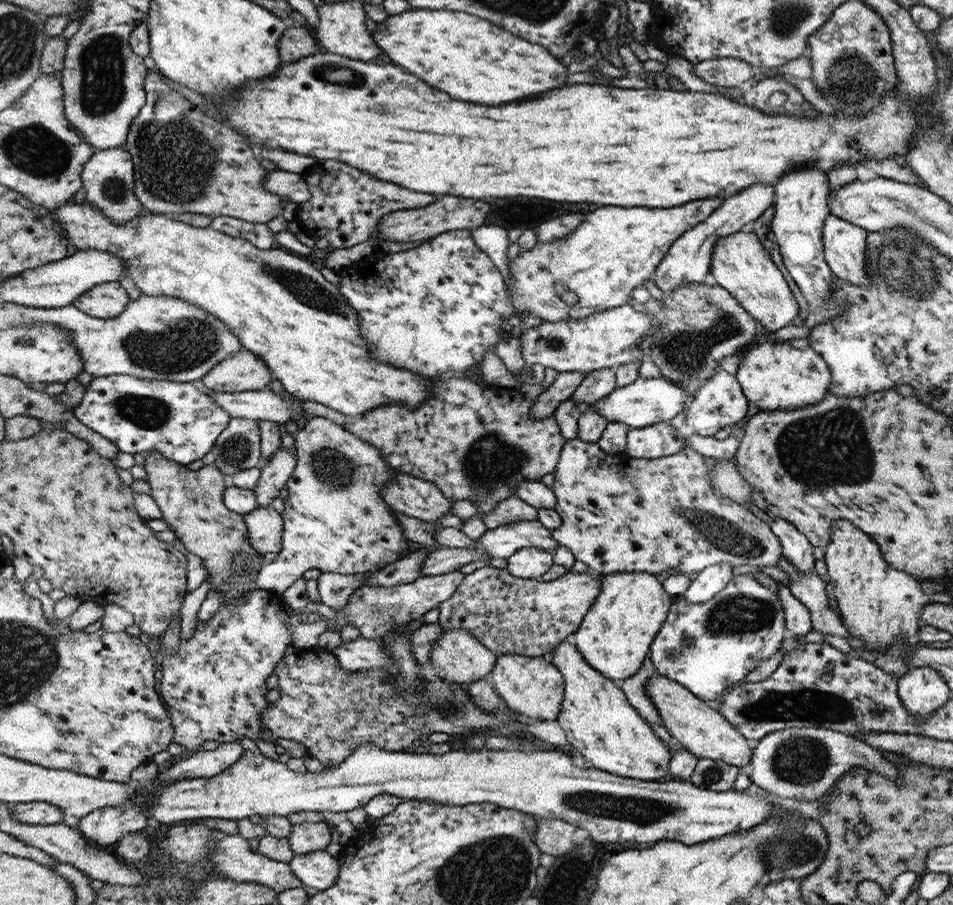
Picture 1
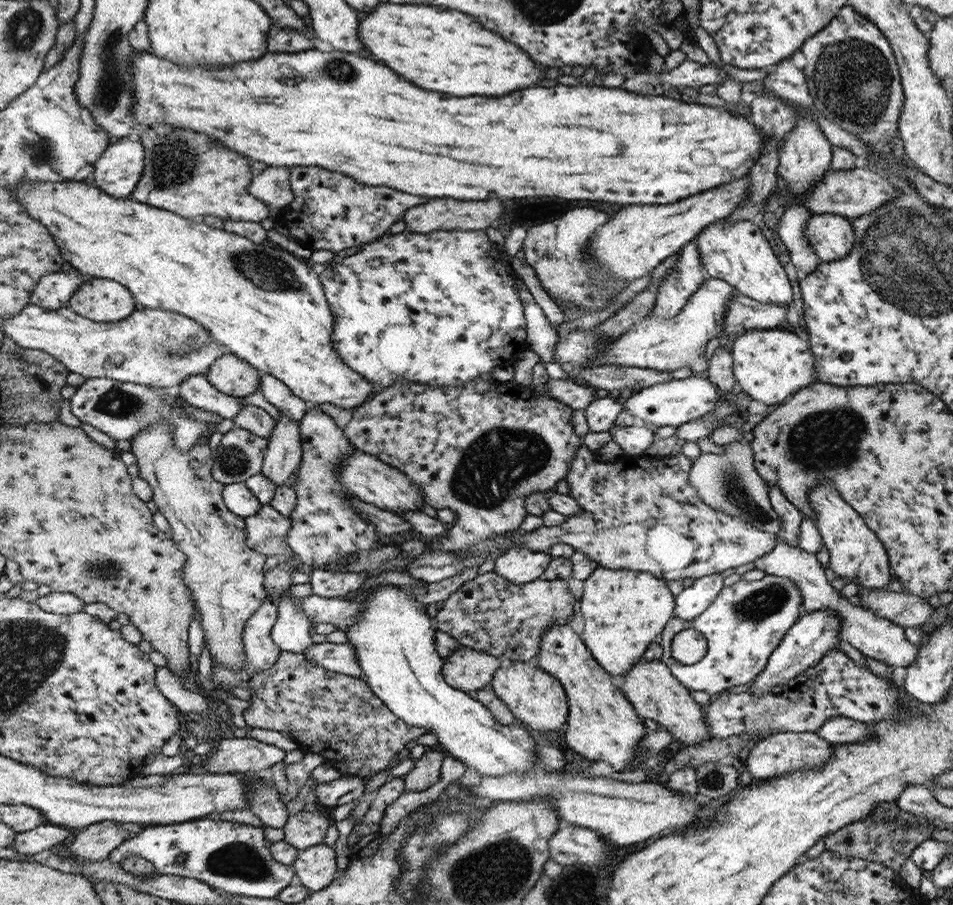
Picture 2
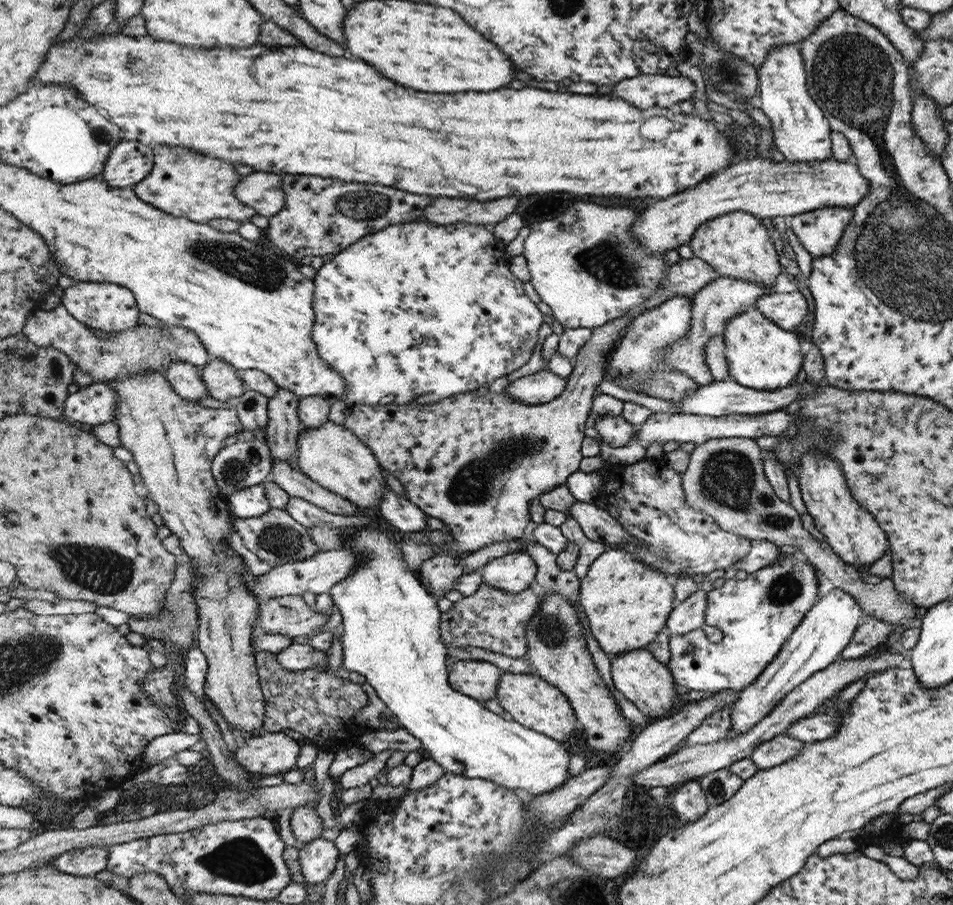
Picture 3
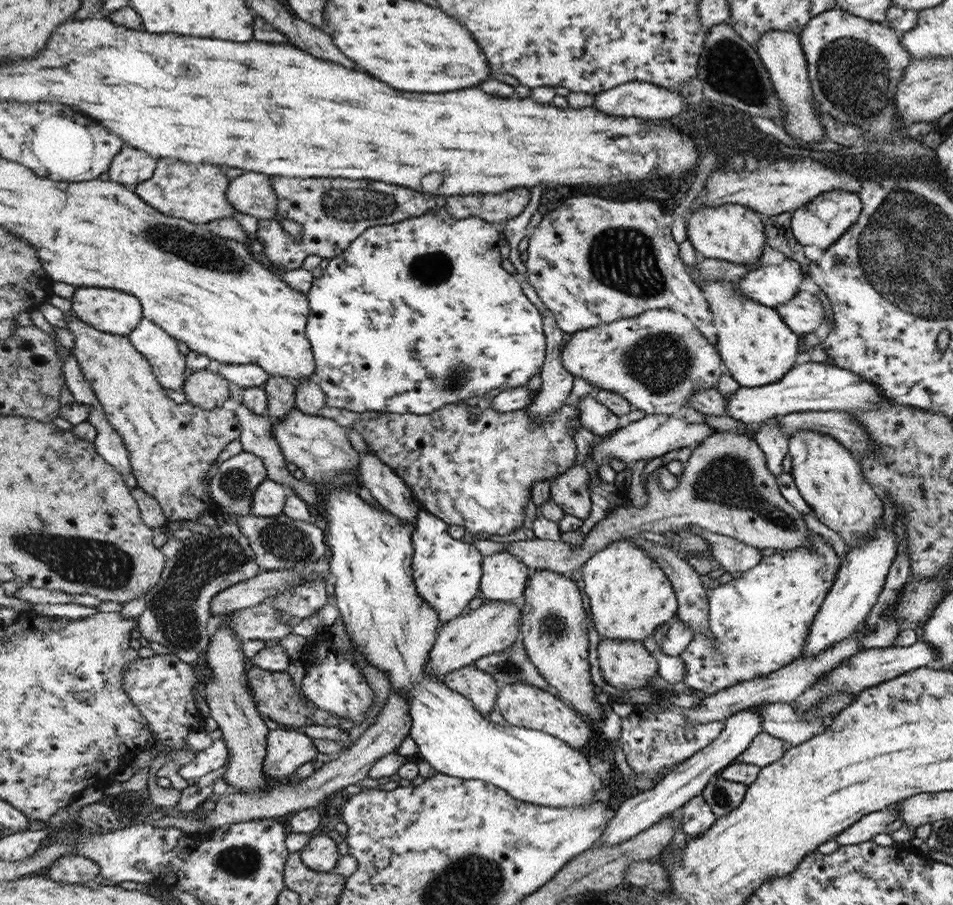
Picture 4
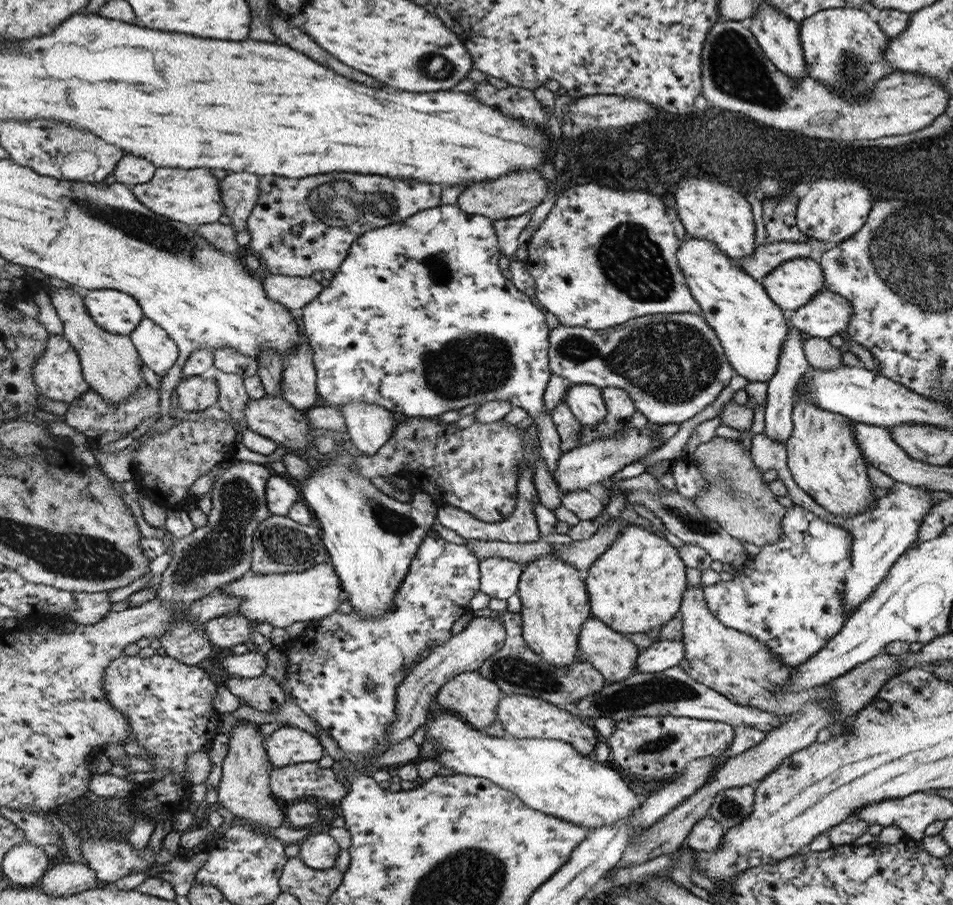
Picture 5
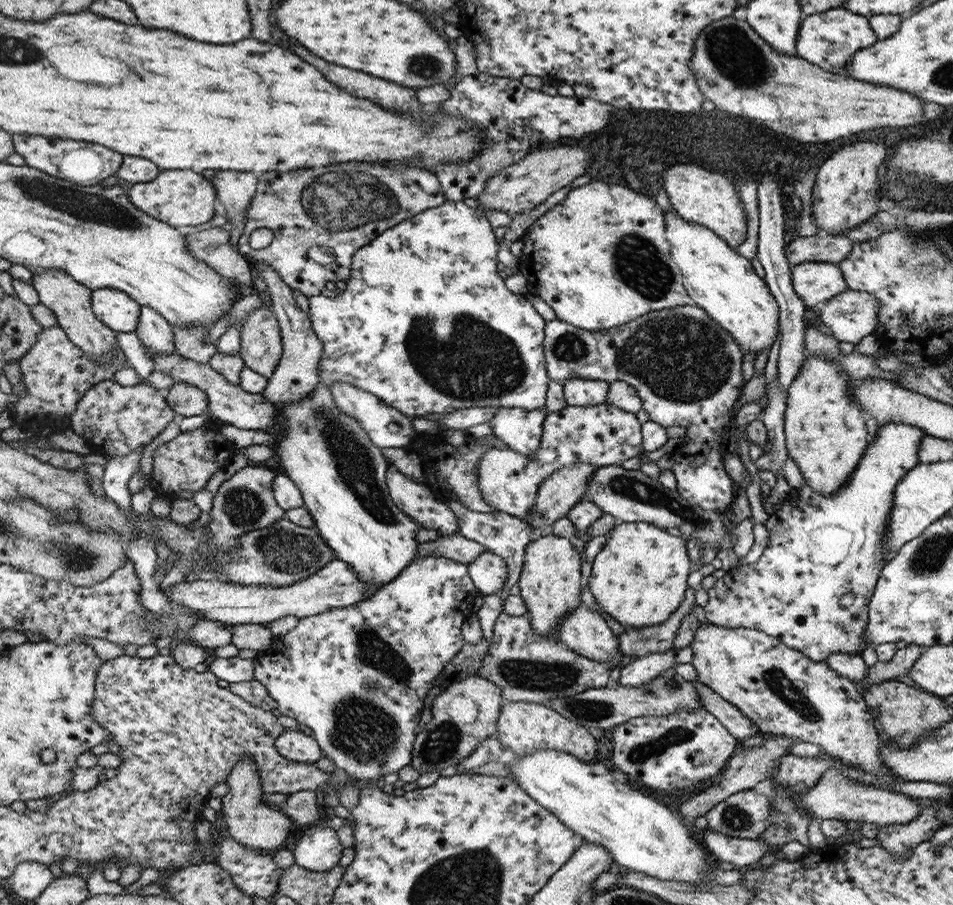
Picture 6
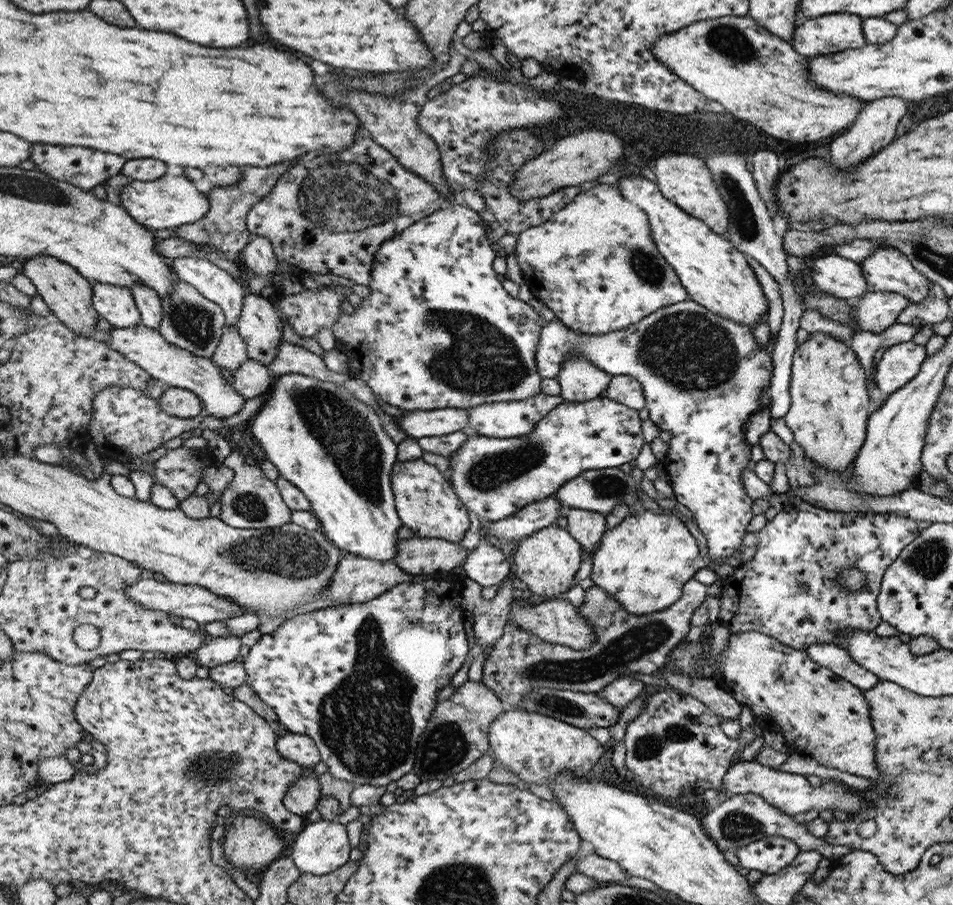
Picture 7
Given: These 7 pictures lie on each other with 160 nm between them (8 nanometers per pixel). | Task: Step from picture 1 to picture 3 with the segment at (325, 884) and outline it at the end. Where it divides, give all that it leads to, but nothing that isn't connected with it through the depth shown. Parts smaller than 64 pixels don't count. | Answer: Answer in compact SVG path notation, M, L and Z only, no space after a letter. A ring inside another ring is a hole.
M322 836L299 846L299 863L305 881L324 882L334 872L338 856L340 854L334 841L326 840Z

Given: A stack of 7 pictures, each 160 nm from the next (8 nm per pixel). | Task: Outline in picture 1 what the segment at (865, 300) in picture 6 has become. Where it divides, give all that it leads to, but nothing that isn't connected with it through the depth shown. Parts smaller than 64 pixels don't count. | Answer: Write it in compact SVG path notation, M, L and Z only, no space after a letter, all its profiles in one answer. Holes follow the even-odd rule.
M702 282L679 286L674 292L665 295L663 308L658 307L658 304L653 298L643 309L652 316L656 313L654 318L659 322L659 330L646 338L648 344L645 357L658 366L662 377L681 384L692 402L695 392L700 388L700 380L710 379L720 370L718 362L722 358L734 356L734 352L754 342L757 320L728 289Z

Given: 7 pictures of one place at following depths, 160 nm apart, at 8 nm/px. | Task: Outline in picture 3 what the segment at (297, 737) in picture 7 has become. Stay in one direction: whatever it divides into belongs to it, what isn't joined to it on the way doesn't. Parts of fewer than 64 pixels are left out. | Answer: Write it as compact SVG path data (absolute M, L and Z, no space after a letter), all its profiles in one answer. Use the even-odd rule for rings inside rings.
M282 732L258 734L246 739L244 747L238 747L235 753L237 762L247 771L259 776L272 776L272 774L284 774L296 768L296 761L300 756L301 745Z

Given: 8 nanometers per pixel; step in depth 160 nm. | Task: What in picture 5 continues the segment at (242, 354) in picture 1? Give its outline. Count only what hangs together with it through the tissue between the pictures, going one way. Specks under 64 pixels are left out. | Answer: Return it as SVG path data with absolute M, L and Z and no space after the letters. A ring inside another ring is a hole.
M194 376L182 379L177 384L179 408L188 412L200 412L219 400L219 387L215 379Z

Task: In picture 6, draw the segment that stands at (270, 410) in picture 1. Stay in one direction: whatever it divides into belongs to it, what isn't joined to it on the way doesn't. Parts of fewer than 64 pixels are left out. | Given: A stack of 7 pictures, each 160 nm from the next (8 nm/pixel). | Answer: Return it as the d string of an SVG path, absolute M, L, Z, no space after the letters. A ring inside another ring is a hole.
M142 306L135 333L150 354L176 353L173 326L151 306Z

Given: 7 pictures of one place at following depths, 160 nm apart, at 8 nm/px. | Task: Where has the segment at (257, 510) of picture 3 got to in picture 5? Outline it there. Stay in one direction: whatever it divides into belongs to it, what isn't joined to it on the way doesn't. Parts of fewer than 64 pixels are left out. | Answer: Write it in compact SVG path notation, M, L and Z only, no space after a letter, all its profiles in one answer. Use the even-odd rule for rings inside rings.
M273 474L267 482L267 507L272 515L287 516L298 500L298 490L280 474Z

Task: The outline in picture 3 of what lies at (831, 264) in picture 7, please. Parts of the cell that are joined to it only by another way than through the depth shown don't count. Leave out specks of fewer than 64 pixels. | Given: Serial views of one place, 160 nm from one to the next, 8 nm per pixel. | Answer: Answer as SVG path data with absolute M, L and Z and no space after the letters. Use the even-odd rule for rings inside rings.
M718 276L692 296L691 330L687 336L679 338L674 344L670 344L668 349L664 349L665 363L677 368L678 372L685 373L699 385L714 382L714 374L707 364L708 340L716 335L723 336L727 320L752 310L759 299L769 292L771 292L769 288L760 283L754 284L752 281Z

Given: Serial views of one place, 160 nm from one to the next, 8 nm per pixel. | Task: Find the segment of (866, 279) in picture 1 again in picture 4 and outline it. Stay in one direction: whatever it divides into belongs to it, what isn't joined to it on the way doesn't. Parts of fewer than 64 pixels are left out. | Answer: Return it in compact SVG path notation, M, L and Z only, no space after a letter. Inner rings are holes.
M836 189L835 191L823 192L806 207L798 208L793 213L792 219L793 235L796 240L803 246L815 244L822 250L826 250L838 242L862 214L863 202L858 195L859 193Z

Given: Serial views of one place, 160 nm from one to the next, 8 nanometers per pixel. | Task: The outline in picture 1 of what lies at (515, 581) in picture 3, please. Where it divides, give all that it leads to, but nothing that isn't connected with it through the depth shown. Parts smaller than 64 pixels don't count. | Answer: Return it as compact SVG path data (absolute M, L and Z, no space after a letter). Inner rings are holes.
M525 547L508 558L507 570L520 579L540 580L554 565L554 554L540 548Z

